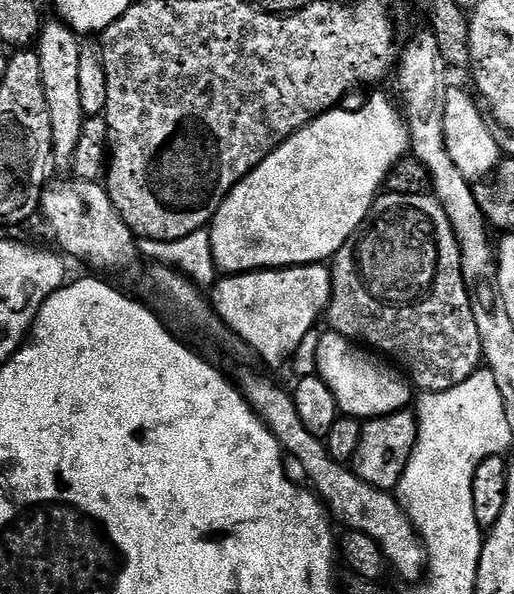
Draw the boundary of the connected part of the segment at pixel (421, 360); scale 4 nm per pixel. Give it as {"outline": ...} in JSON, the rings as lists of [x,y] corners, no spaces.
{"outline":[[[381,193],[377,197],[376,203],[373,204],[371,212],[366,216],[364,223],[353,232],[350,240],[346,240],[346,244],[342,244],[342,248],[336,253],[336,257],[331,259],[330,269],[332,272],[332,299],[329,300],[326,311],[326,322],[332,325],[329,327],[335,333],[346,336],[350,341],[363,344],[365,347],[387,356],[393,363],[399,364],[406,371],[407,377],[417,391],[435,392],[446,388],[454,388],[454,384],[462,384],[462,380],[473,377],[476,371],[481,369],[484,360],[482,340],[478,336],[478,324],[474,324],[472,295],[468,289],[467,282],[464,280],[458,240],[456,239],[454,228],[446,216],[446,212],[440,207],[440,201],[431,193]]]}

